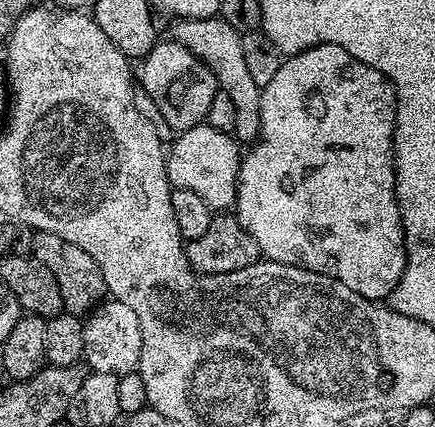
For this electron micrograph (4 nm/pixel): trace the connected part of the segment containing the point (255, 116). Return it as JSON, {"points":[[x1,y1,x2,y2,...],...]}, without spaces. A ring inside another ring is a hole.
{"points":[[221,17,214,19,175,19,173,25,175,25,174,42,189,49,189,53,193,53,198,59,201,59,207,68,214,73,218,90,229,93,229,98,233,100,233,106,237,108,237,125,233,132,236,140,243,145,254,144,259,137,259,126,261,125,261,88,257,85,257,81,253,81,253,76,249,74,249,68,245,65,245,56,241,49,241,41,243,40,241,32,233,25,226,23]]}

